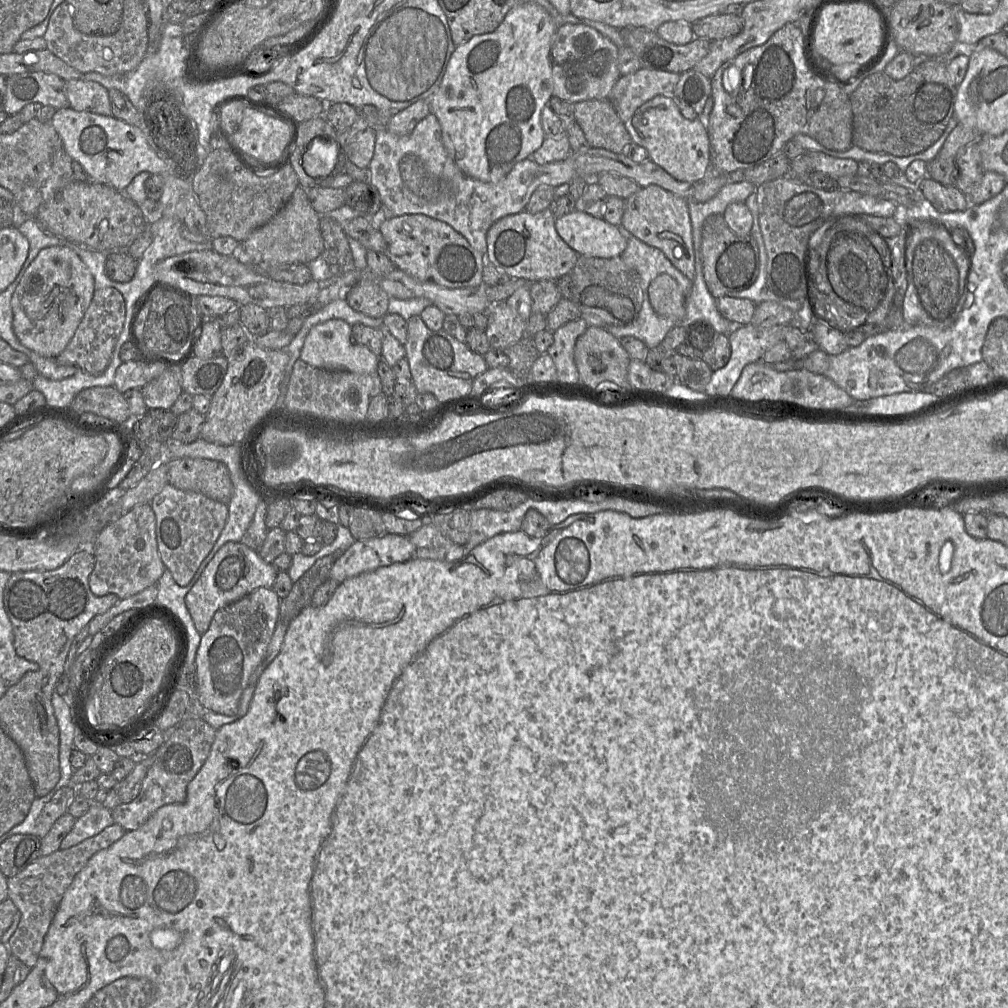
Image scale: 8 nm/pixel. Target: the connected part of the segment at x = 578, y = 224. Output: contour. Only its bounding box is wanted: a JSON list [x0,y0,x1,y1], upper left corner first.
[555,209,628,256]

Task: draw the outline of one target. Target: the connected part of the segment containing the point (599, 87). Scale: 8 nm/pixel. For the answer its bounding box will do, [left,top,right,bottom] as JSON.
[551,23,620,104]

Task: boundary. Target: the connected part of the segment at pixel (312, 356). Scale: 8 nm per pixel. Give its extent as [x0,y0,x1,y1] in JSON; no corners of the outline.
[300,319,379,374]

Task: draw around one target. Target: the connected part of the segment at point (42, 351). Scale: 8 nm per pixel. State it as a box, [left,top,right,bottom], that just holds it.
[11,248,95,357]

